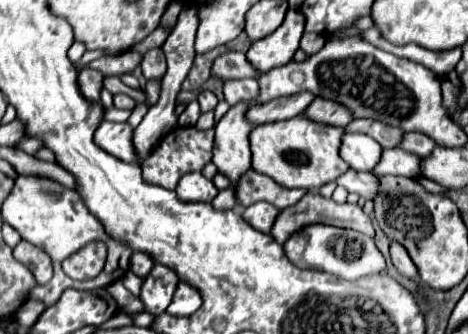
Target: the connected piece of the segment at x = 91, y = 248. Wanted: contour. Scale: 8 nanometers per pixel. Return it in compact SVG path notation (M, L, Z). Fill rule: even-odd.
M90 243L82 251L76 253L76 279L96 277L104 269L106 261L106 245L104 243Z

